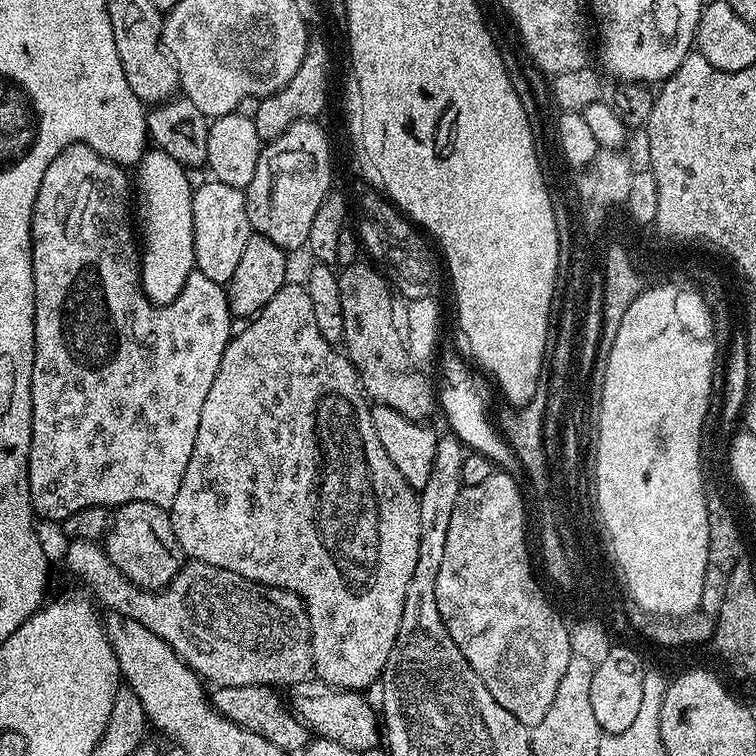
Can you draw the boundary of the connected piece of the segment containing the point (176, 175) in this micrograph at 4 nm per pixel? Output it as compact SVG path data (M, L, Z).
M159 150L145 151L144 157L140 159L139 164L134 168L134 216L138 221L138 240L142 245L140 254L140 285L144 288L144 296L152 304L169 304L174 302L174 298L178 298L178 294L182 290L182 286L186 284L186 278L196 266L196 259L194 258L194 228L192 218L192 193L194 191L193 181L188 181L189 173L178 162L174 162L174 158L170 158L170 154Z

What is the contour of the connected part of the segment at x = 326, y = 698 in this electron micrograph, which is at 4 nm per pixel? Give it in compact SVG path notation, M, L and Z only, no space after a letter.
M309 678L301 684L291 685L292 701L290 707L317 737L338 742L338 746L346 746L346 750L354 750L357 754L368 752L382 740L382 724L378 712L368 705L367 695L350 692L346 688L335 688L315 678Z

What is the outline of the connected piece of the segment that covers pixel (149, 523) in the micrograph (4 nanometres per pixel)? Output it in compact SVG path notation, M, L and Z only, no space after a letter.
M126 502L111 513L107 532L102 537L105 554L134 584L159 590L178 574L182 563L180 543L174 534L172 517L165 509L150 502Z

